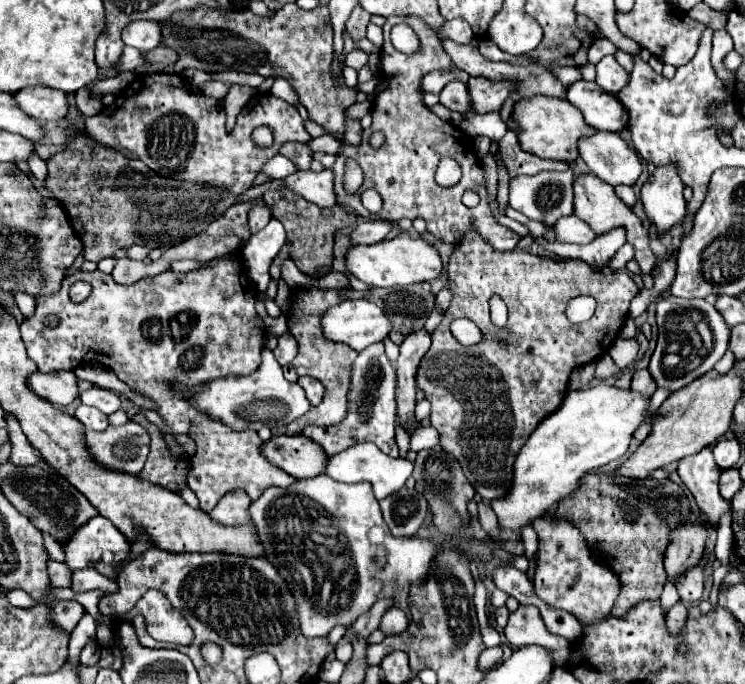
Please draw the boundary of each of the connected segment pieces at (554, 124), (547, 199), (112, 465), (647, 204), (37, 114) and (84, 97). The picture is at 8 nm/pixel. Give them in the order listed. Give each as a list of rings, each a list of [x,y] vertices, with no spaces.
[[[532,96],[530,100],[520,98],[514,104],[512,120],[518,124],[516,134],[518,134],[520,146],[526,152],[532,152],[540,158],[552,158],[552,160],[564,160],[564,162],[576,160],[578,138],[590,136],[596,132],[584,122],[582,112],[564,98],[550,98],[550,96]]]
[[[538,172],[534,176],[514,176],[510,178],[510,206],[524,216],[552,226],[558,218],[572,214],[572,180],[574,172]]]
[[[128,422],[120,428],[108,426],[104,432],[84,430],[84,442],[90,458],[102,468],[138,474],[144,468],[150,436],[136,422]]]
[[[674,166],[656,168],[654,174],[644,182],[640,200],[646,218],[656,226],[658,234],[670,232],[686,216],[686,200],[682,196],[682,180]]]
[[[48,86],[22,88],[22,92],[14,92],[14,100],[22,112],[40,122],[60,120],[66,116],[66,94]]]
[[[83,87],[75,93],[76,106],[84,116],[90,117],[99,114],[104,105],[101,101],[91,97],[88,88]]]

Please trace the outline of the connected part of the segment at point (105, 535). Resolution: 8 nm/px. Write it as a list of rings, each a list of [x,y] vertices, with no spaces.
[[[94,516],[90,522],[82,524],[66,544],[62,544],[66,556],[64,564],[70,570],[90,568],[96,562],[118,564],[128,556],[128,540],[106,520],[104,516]]]

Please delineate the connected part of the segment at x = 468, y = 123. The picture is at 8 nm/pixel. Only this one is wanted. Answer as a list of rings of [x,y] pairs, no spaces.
[[[492,112],[492,114],[476,114],[476,116],[470,116],[462,122],[462,131],[472,137],[476,135],[488,136],[492,138],[494,142],[498,142],[506,132],[508,132],[508,126],[502,122],[500,114]]]

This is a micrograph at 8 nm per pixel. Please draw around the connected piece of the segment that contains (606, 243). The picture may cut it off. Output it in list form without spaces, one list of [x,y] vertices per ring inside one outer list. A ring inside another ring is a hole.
[[[614,228],[608,234],[596,236],[590,244],[586,246],[574,246],[574,244],[546,244],[546,250],[558,256],[570,256],[570,258],[580,258],[588,262],[594,268],[602,268],[608,264],[608,260],[616,254],[616,250],[626,242],[626,230]]]

